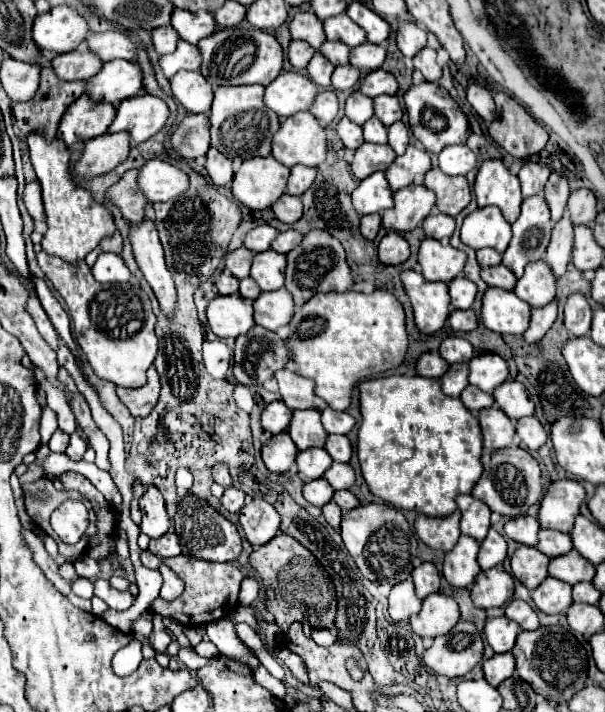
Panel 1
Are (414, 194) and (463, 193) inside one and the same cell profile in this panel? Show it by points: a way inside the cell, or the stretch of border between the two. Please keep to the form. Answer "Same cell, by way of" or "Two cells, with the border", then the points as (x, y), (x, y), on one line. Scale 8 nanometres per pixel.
Two cells, with the border (424, 184), (424, 186), (427, 186), (429, 189), (432, 189), (435, 192), (435, 209)

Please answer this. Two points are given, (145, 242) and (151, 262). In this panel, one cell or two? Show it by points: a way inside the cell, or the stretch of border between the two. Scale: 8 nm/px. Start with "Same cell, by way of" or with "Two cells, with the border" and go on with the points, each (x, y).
Same cell, by way of (153, 252)

